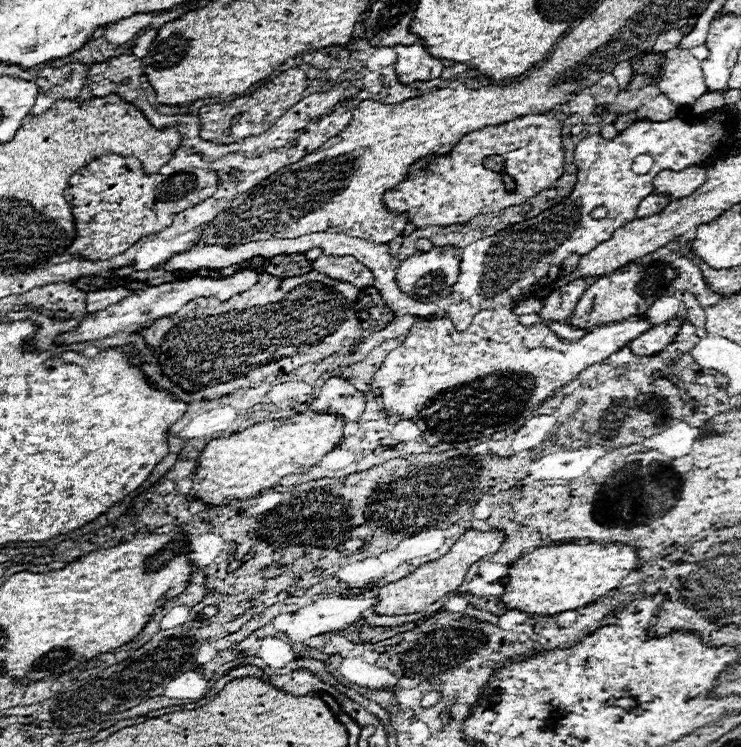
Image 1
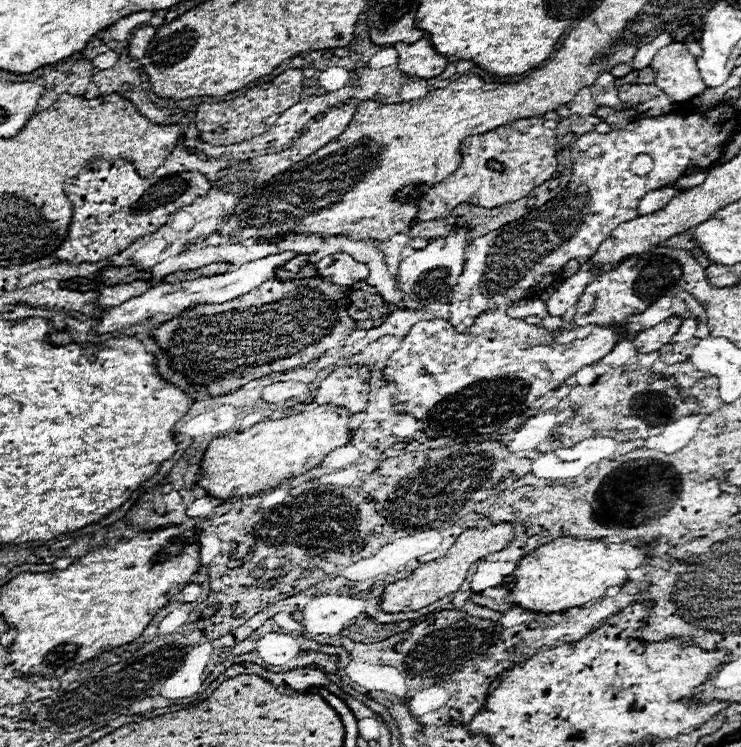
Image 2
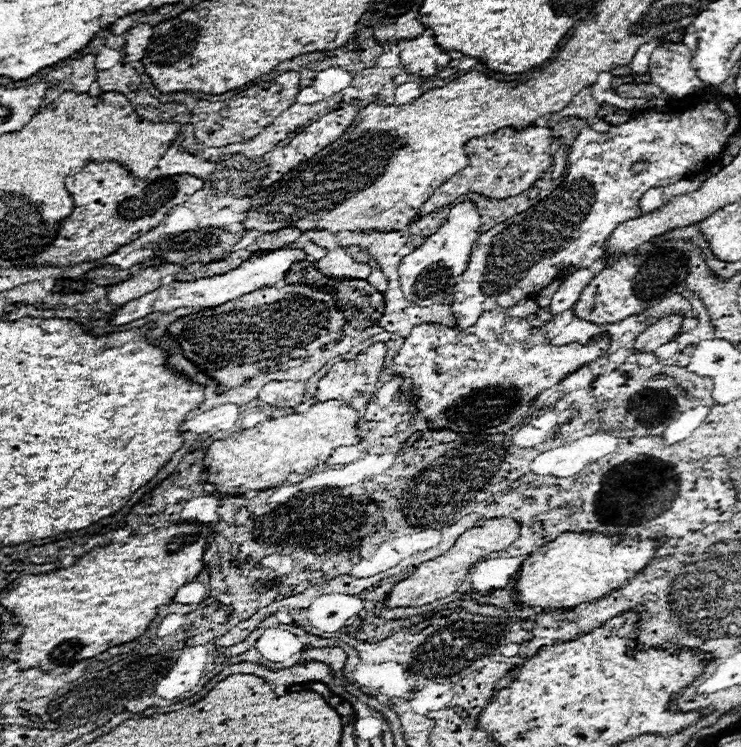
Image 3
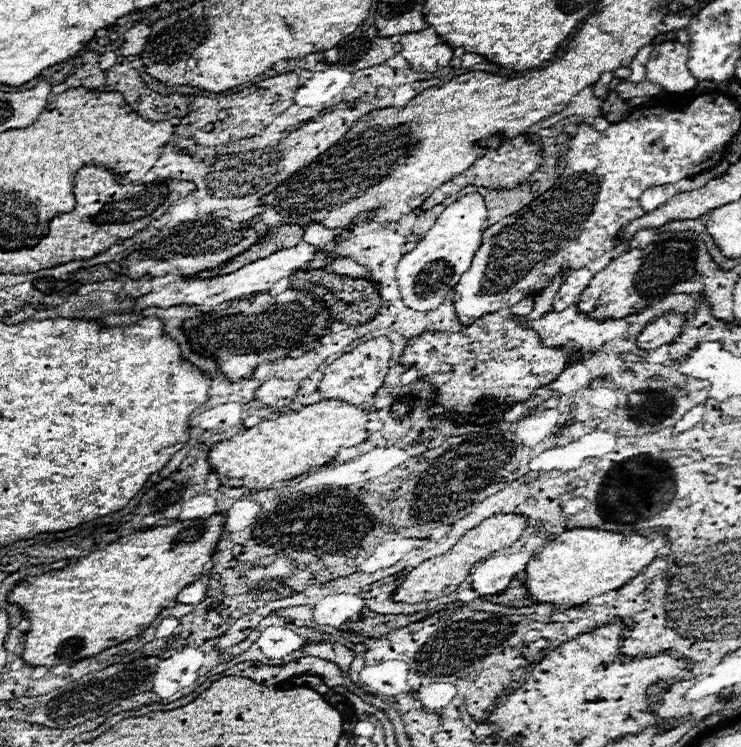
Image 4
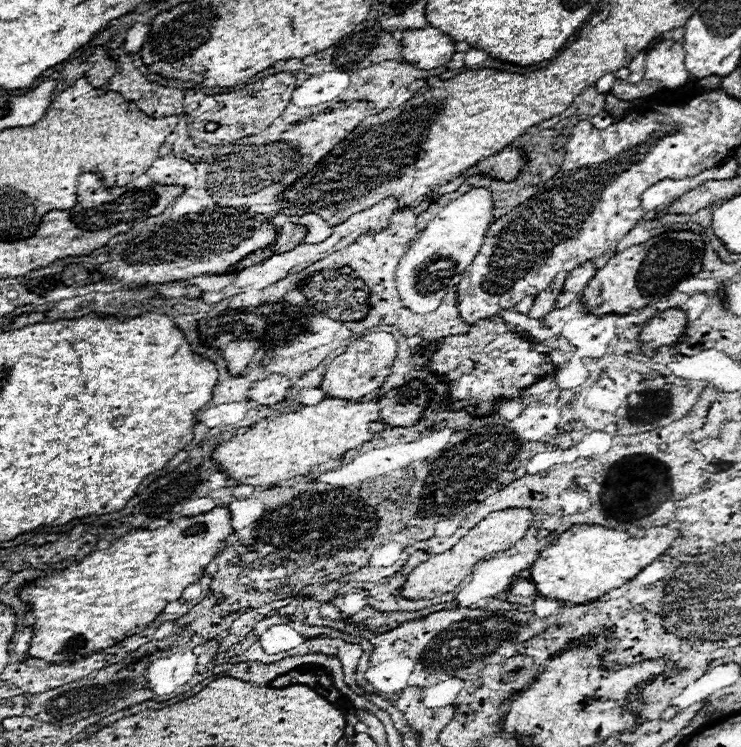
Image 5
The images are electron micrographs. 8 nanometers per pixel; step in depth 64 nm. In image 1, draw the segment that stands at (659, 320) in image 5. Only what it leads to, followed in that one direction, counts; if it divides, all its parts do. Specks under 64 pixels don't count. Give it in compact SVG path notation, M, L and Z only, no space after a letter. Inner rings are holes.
M670 320L664 324L658 324L654 328L650 328L648 332L640 334L638 338L634 338L630 342L630 350L636 356L654 356L658 352L662 352L670 342L674 342L674 336L678 334L682 322L680 320Z

